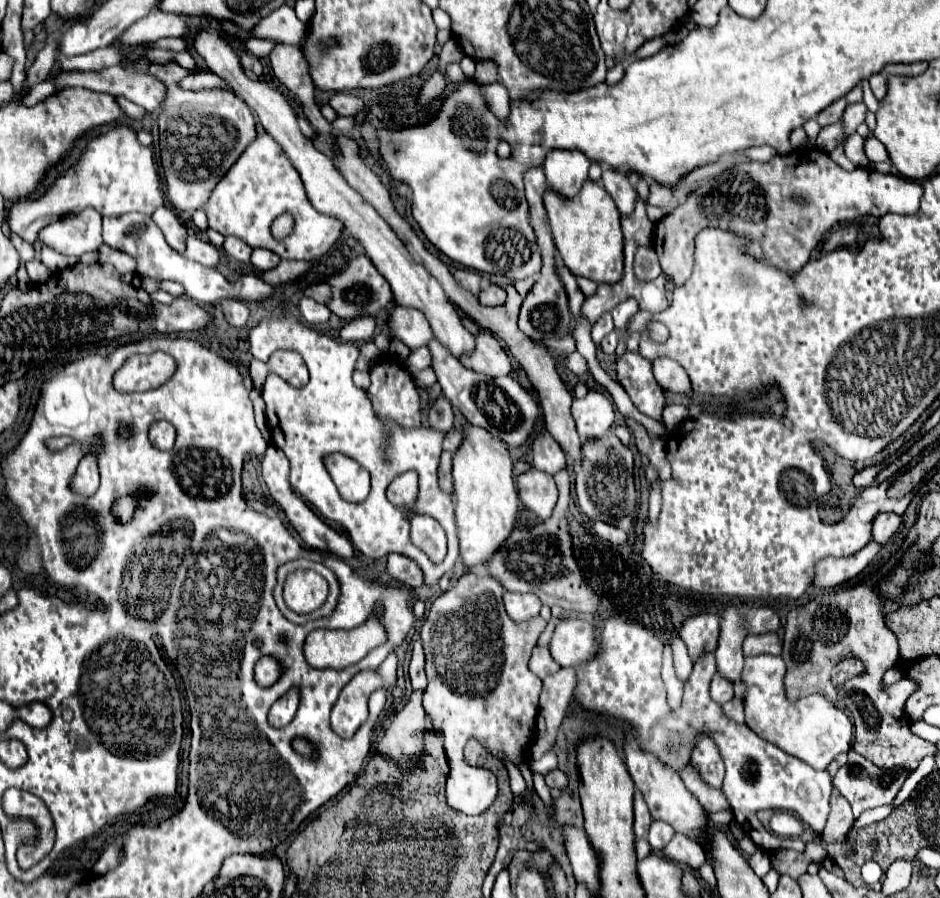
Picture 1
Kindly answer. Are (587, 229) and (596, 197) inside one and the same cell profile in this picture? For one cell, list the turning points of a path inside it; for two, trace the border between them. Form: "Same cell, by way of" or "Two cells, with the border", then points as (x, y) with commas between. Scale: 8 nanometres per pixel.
Same cell, by way of (590, 214)

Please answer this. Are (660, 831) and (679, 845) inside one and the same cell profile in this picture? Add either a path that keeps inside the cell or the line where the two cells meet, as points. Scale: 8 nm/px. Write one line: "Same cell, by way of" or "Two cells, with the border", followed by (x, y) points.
Two cells, with the border (661, 853), (664, 849), (664, 846), (667, 846), (667, 843), (671, 841), (671, 839), (675, 836), (676, 832)

